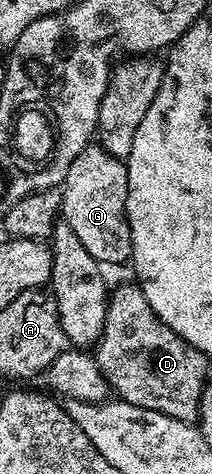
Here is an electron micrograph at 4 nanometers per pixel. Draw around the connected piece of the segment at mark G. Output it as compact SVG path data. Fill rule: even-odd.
M89 145L77 153L69 173L61 184L62 222L77 233L81 245L101 265L127 263L131 258L131 230L127 220L127 164L98 145Z

